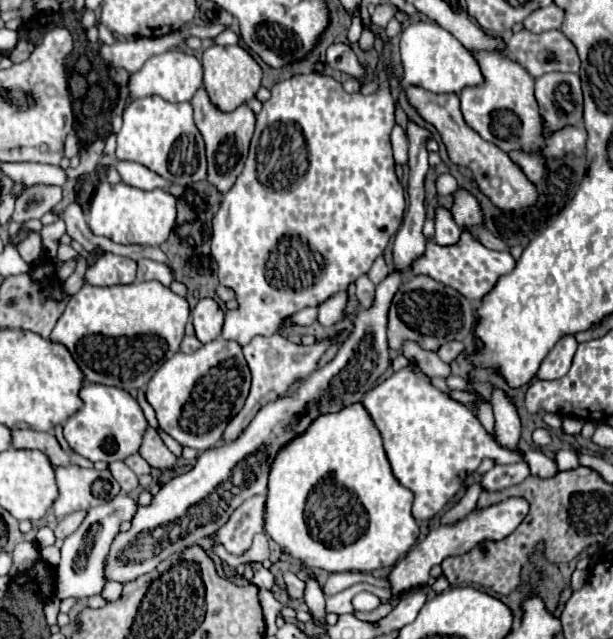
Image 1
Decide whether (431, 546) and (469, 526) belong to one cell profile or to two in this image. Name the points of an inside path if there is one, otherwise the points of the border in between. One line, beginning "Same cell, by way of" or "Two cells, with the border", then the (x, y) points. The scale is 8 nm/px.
Same cell, by way of (447, 535)

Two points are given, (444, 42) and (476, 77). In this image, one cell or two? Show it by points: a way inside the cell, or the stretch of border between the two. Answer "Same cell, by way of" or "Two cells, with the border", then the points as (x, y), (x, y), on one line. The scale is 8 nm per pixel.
Same cell, by way of (466, 62)

